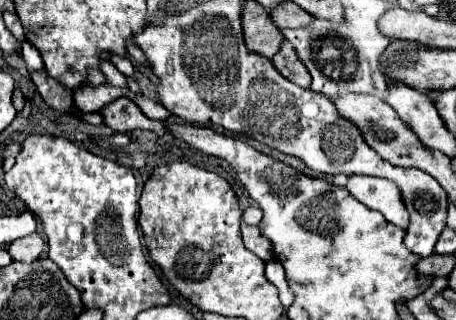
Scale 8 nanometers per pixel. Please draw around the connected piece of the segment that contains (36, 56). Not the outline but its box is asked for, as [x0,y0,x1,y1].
[22,42,44,72]

